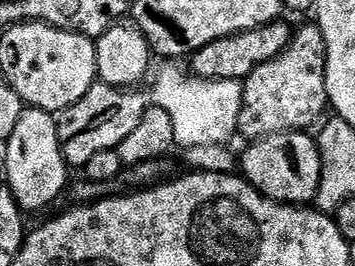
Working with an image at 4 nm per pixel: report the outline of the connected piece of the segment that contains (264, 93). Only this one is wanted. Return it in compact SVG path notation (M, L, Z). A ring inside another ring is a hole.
M314 22L305 24L300 31L298 28L291 44L277 57L273 57L273 61L257 65L257 69L253 69L253 73L242 80L242 84L238 134L244 135L247 141L268 139L271 135L303 133L311 129L307 127L314 128L324 118L323 110L329 107L327 46L321 29Z

